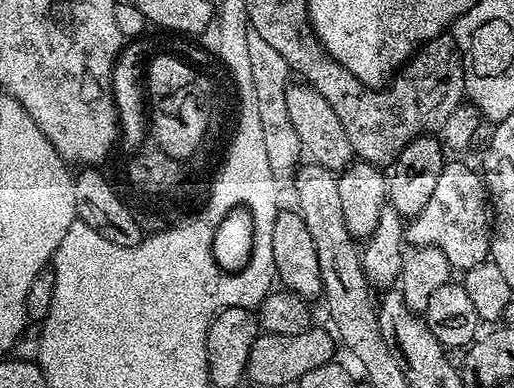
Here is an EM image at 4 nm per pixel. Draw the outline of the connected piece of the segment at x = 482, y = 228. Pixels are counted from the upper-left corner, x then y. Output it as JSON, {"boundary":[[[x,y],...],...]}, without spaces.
{"boundary":[[[447,160],[442,166],[440,183],[436,183],[436,191],[432,191],[424,211],[409,218],[405,226],[407,246],[438,245],[448,255],[450,266],[458,271],[476,267],[476,263],[490,257],[492,217],[488,212],[488,190],[479,170],[474,169],[462,161]]]}

